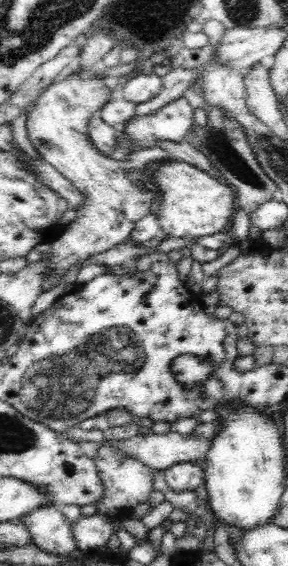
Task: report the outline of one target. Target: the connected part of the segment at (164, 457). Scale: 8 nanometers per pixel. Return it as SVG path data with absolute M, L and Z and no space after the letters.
M169 430L164 433L142 434L125 439L120 444L120 448L129 455L139 459L145 466L155 470L163 470L171 468L177 464L193 464L200 466L205 472L205 463L207 462L207 454L209 454L210 444L213 437L204 437L196 432L189 434L179 434L174 430Z

